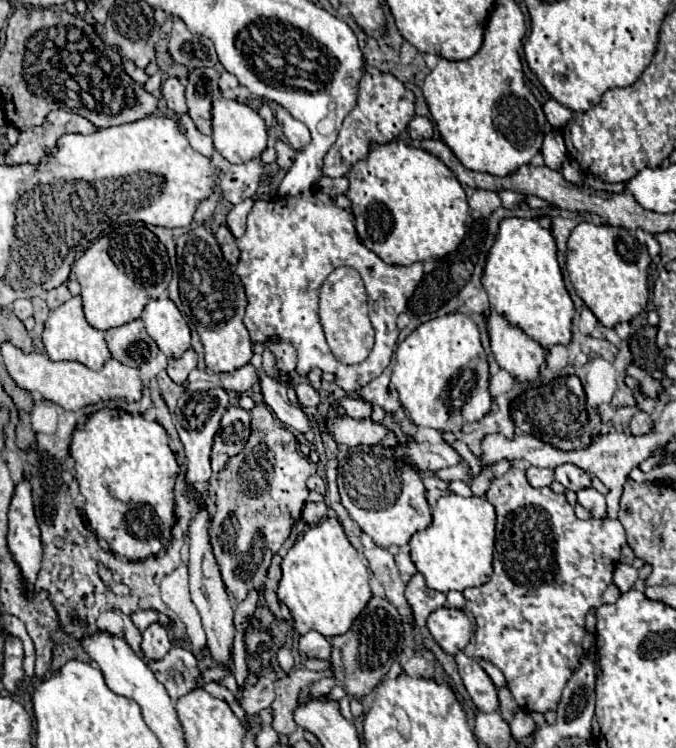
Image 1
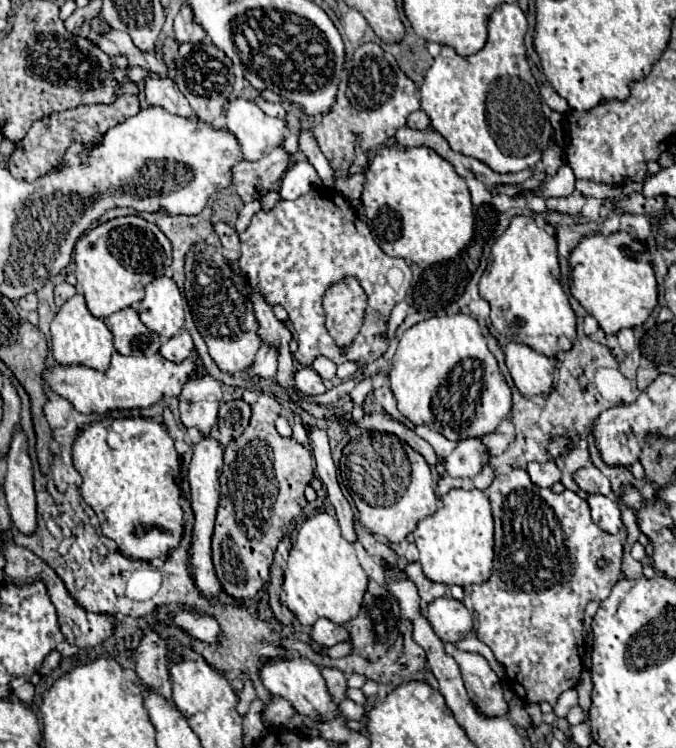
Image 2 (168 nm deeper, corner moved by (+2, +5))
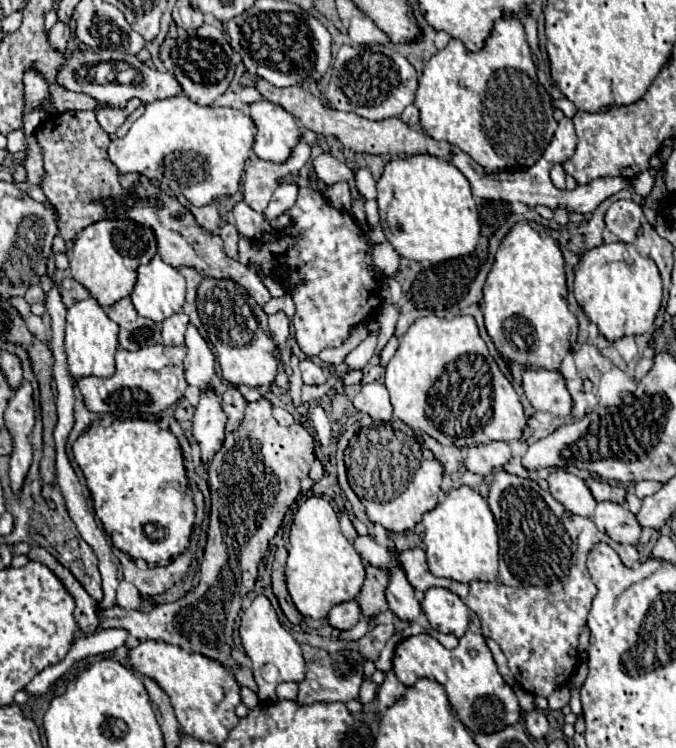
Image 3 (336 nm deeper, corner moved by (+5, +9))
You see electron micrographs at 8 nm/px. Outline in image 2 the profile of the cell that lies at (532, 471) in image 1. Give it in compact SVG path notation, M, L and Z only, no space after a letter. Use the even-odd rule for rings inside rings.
M544 461L544 463L528 463L528 475L538 487L552 487L554 483L560 481L560 467L554 461Z

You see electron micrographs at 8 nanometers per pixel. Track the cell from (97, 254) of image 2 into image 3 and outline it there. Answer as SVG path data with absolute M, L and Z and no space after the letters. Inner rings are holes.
M103 219L85 227L73 245L71 275L99 301L109 307L123 297L129 297L137 281L137 267L149 263L157 255L157 241L149 227L133 223L129 219Z

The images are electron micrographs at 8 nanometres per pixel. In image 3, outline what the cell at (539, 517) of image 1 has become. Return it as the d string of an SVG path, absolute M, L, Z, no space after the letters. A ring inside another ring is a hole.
M499 471L493 477L487 501L491 513L495 515L499 531L499 577L497 585L473 581L465 603L471 611L479 615L483 635L493 639L501 647L503 655L507 657L509 669L513 671L515 679L523 685L523 689L527 689L533 695L549 697L557 687L571 683L577 665L579 635L585 629L587 613L597 593L585 567L589 551L597 543L605 541L609 547L617 551L625 565L639 565L639 553L635 547L613 543L605 533L597 531L591 519L577 517L565 511L563 505L551 497L551 493L543 491L531 479L521 479L507 471Z

